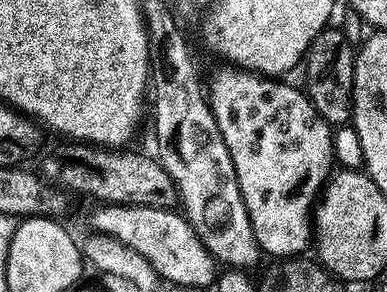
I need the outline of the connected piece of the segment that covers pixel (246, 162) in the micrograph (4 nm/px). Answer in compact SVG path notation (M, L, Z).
M220 66L212 76L212 81L206 84L206 95L208 104L212 107L214 118L218 122L218 130L222 134L222 142L226 142L226 150L230 150L230 158L234 162L234 174L238 178L238 186L242 190L242 202L246 202L246 214L250 214L250 226L254 230L254 238L260 244L260 251L265 257L271 258L292 258L304 247L309 247L310 237L314 232L314 224L310 217L314 212L314 201L319 197L323 187L328 183L329 176L334 171L334 159L332 155L333 125L326 123L314 110L314 106L308 101L307 95L300 92L292 84L283 84L285 81L280 78L269 78L261 76L258 72L250 72L235 66Z

